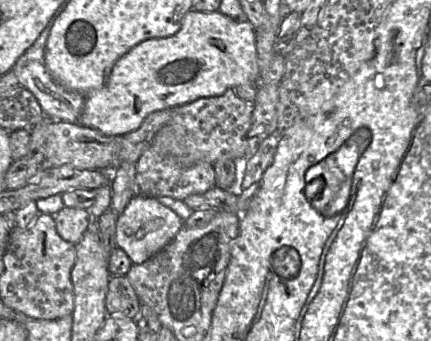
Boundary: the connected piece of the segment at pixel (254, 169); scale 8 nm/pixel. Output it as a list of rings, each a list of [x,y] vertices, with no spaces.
[[[276,130],[265,137],[259,144],[254,155],[247,160],[244,177],[241,184],[242,191],[252,184],[260,182],[264,172],[271,165],[277,149],[279,134]]]

